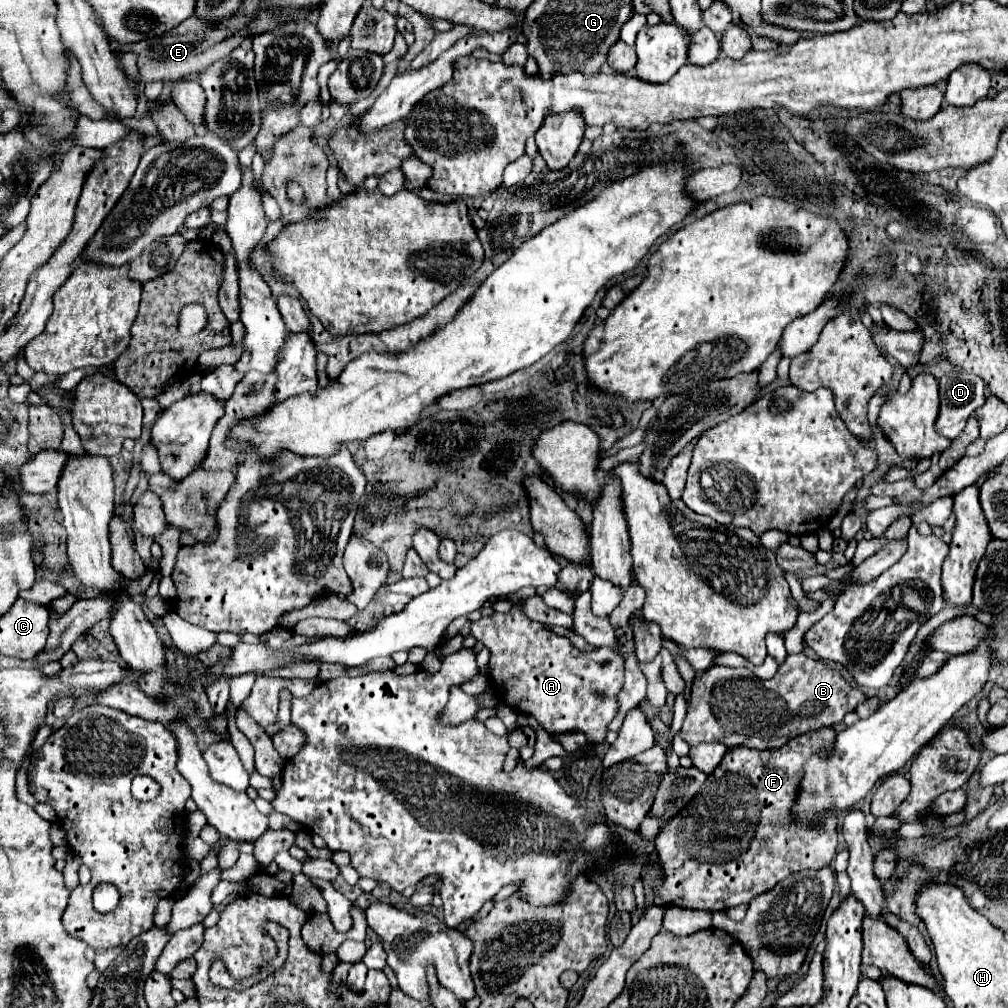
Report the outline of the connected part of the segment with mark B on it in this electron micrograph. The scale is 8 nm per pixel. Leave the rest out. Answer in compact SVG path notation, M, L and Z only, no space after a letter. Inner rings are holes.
M788 654L786 660L778 666L778 672L770 680L758 678L748 668L712 666L708 672L696 676L692 682L692 700L684 724L680 728L680 736L688 746L698 746L702 742L722 742L728 748L746 746L756 750L774 750L780 748L790 738L792 726L796 726L798 734L820 730L824 726L834 726L842 722L848 712L854 712L856 706L866 698L868 696L858 686L846 682L838 670L826 666L820 660L816 662L804 654Z

